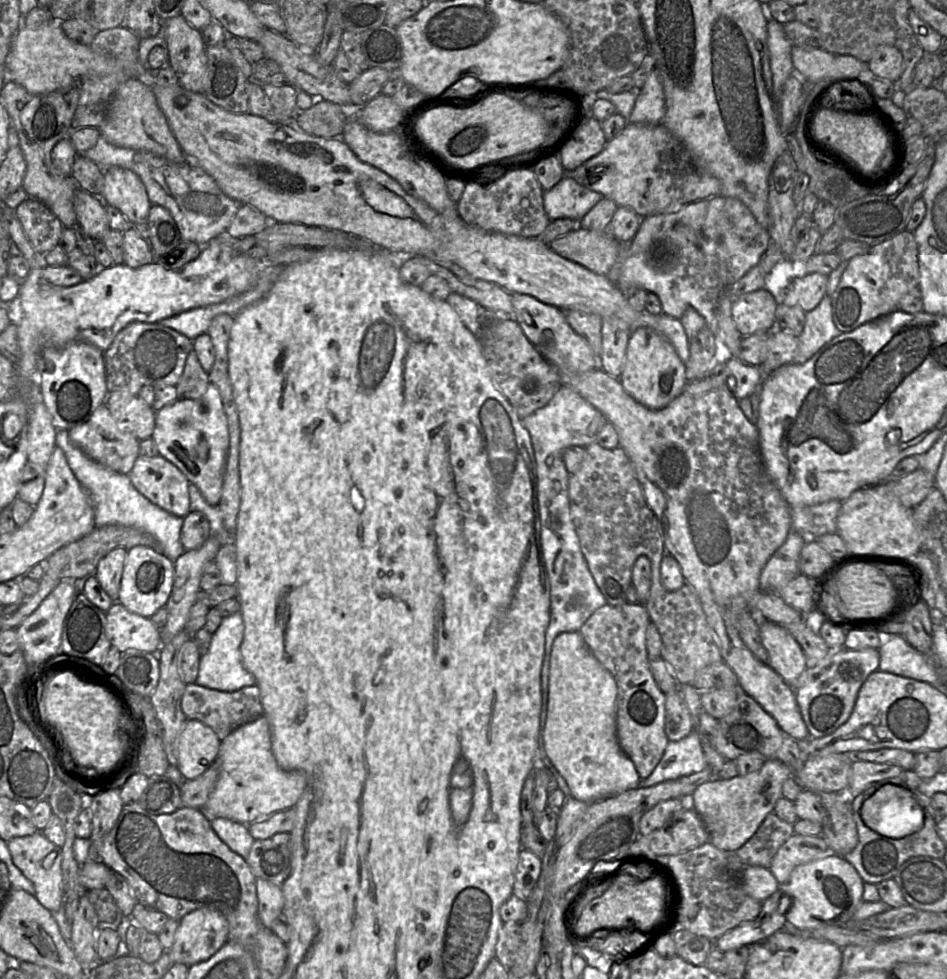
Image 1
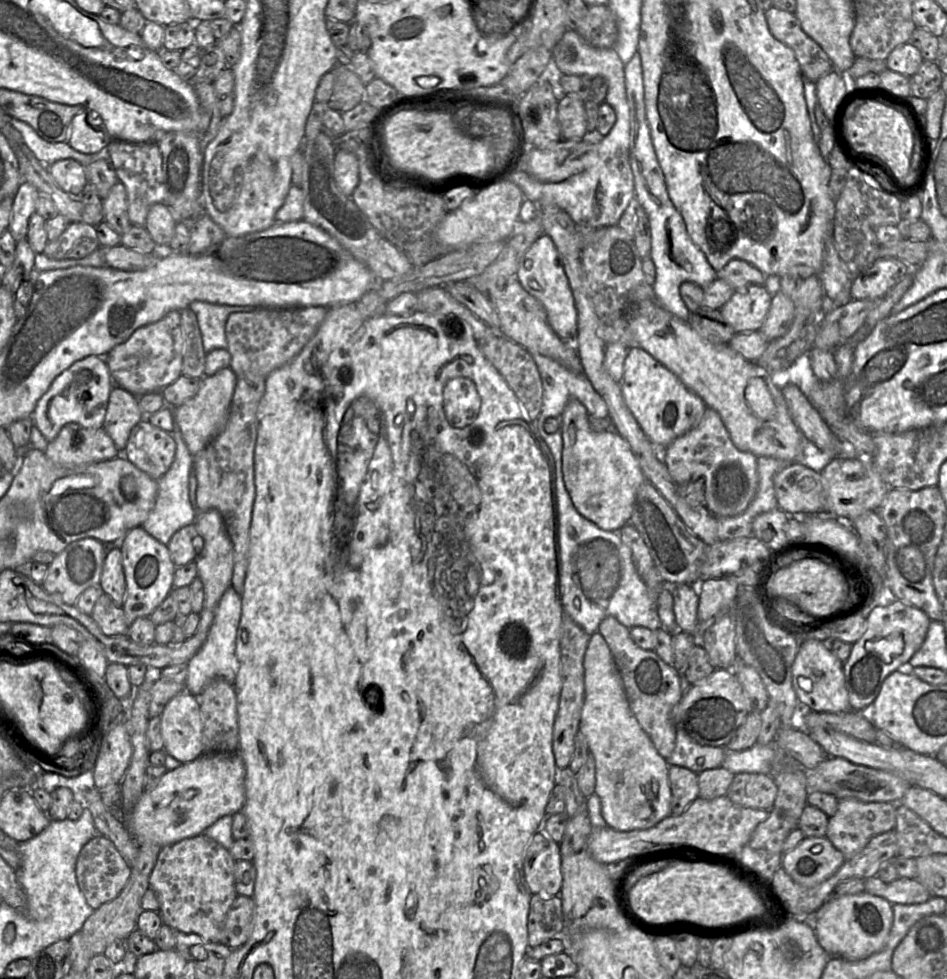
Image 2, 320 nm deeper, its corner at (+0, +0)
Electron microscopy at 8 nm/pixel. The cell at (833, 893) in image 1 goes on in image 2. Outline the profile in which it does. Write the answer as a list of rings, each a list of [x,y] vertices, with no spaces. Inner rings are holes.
[[[866,892],[829,898],[815,913],[813,930],[819,945],[829,956],[849,961],[863,960],[886,944],[893,923],[892,904]]]

